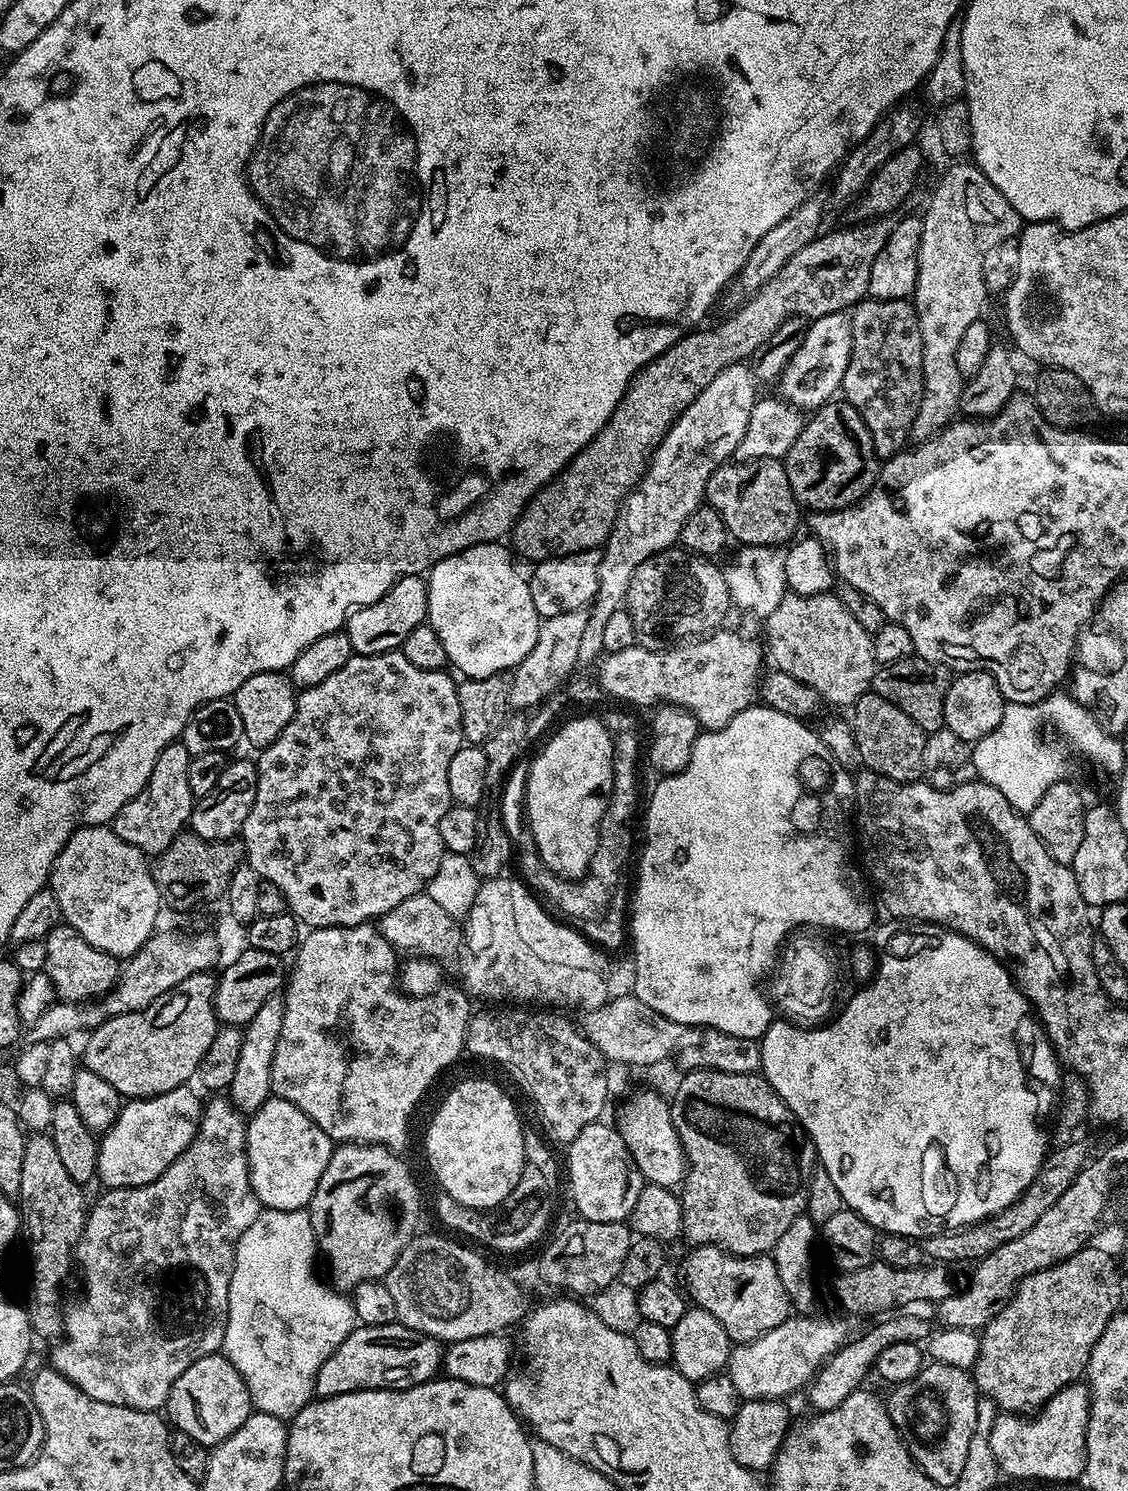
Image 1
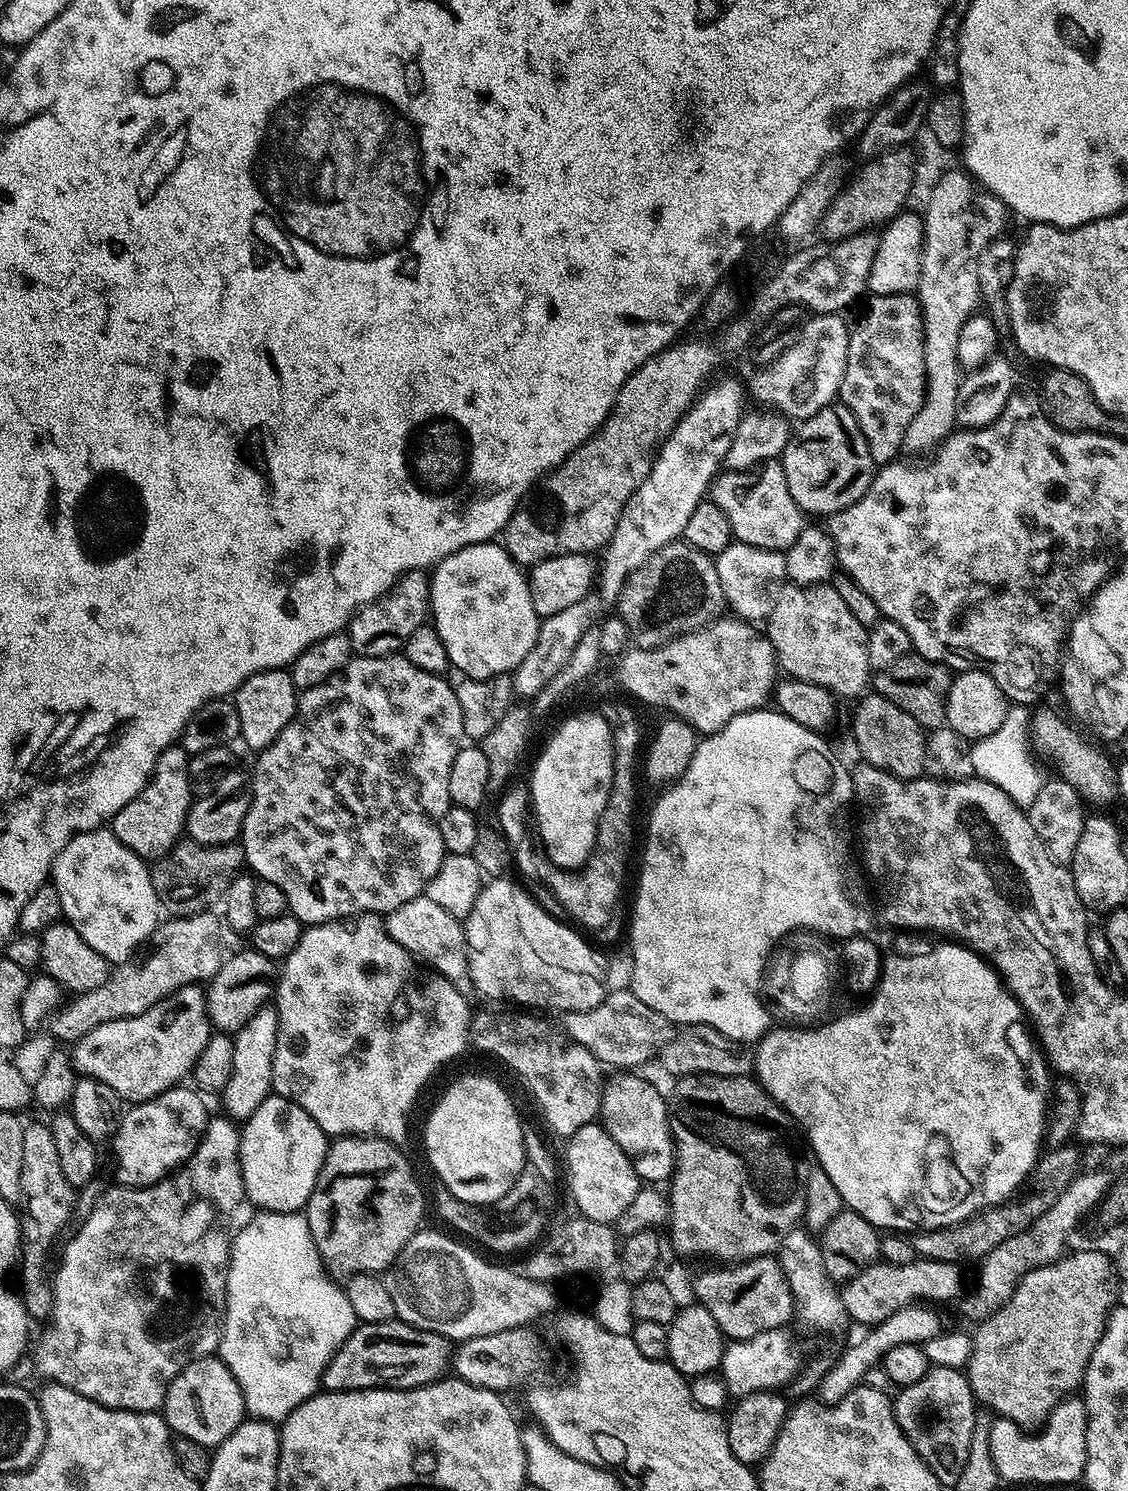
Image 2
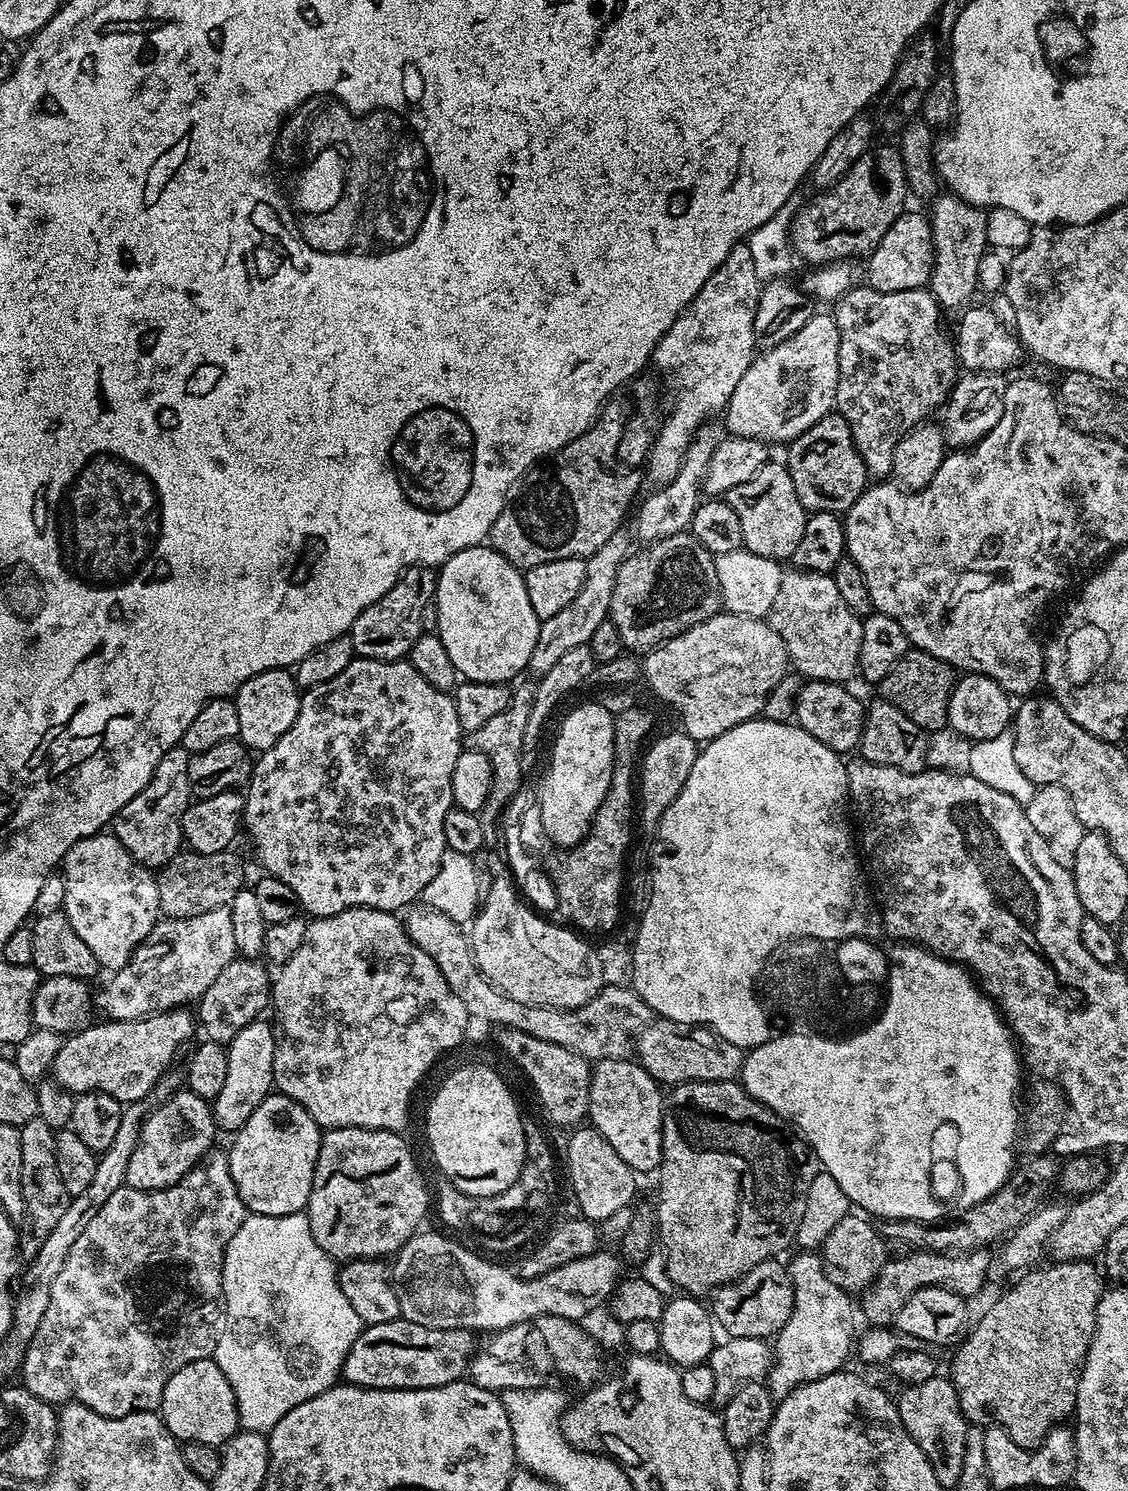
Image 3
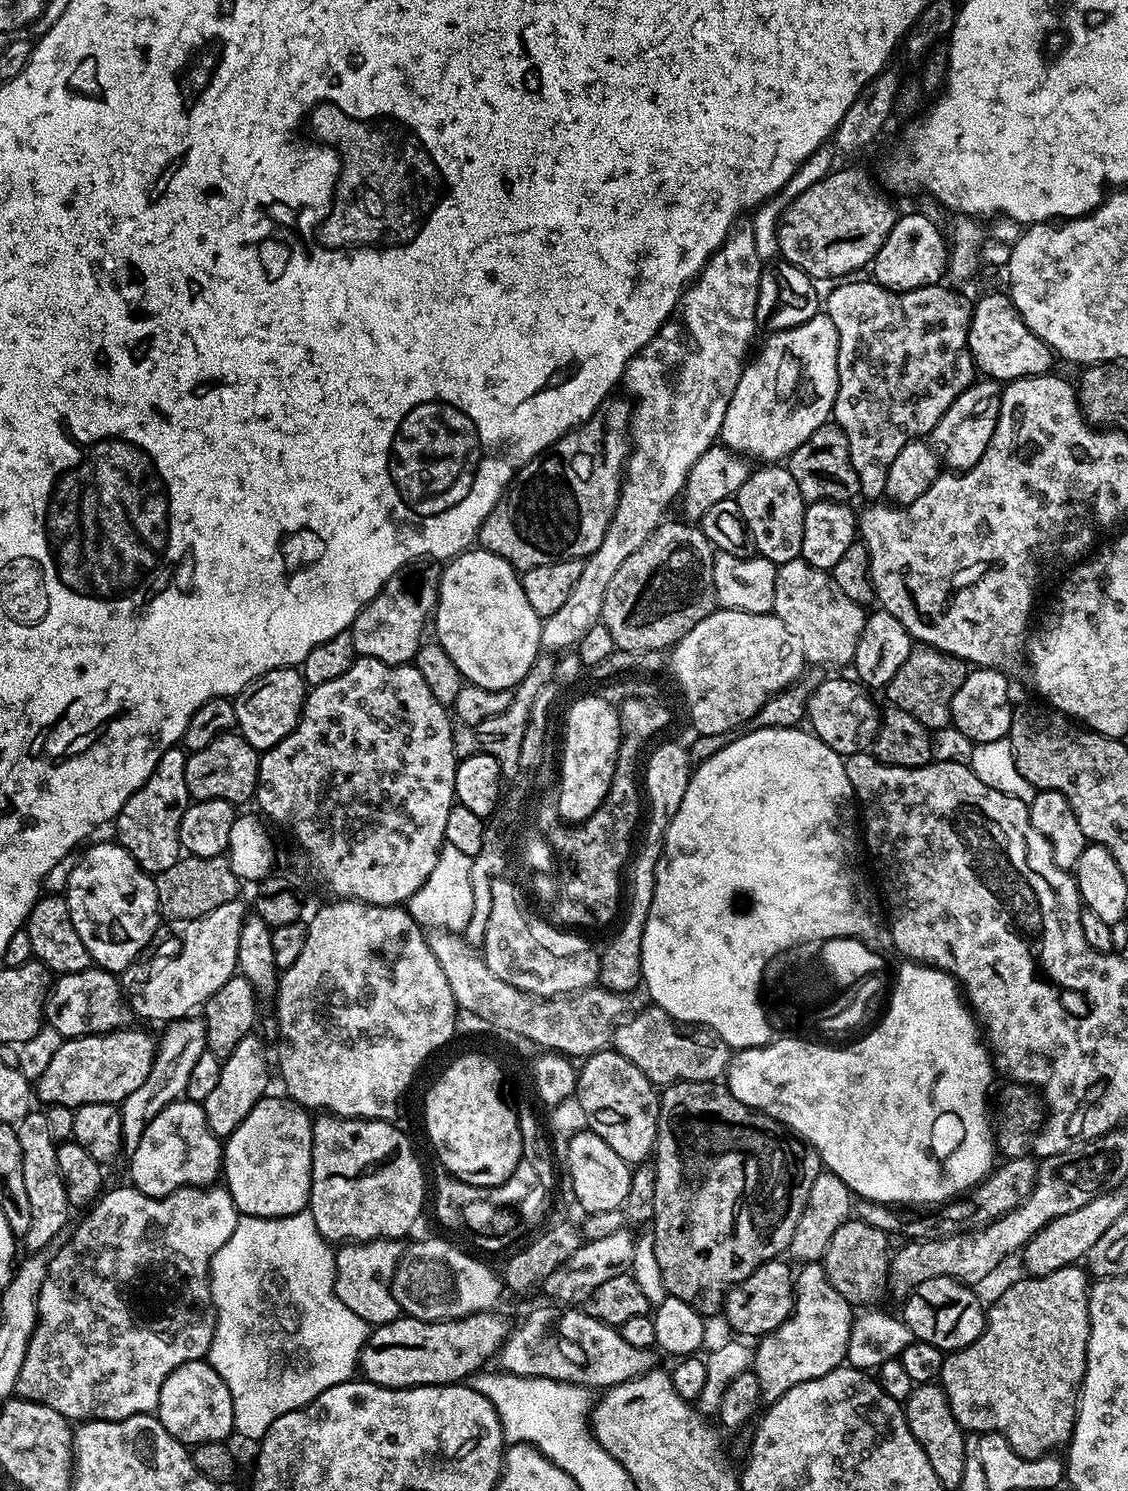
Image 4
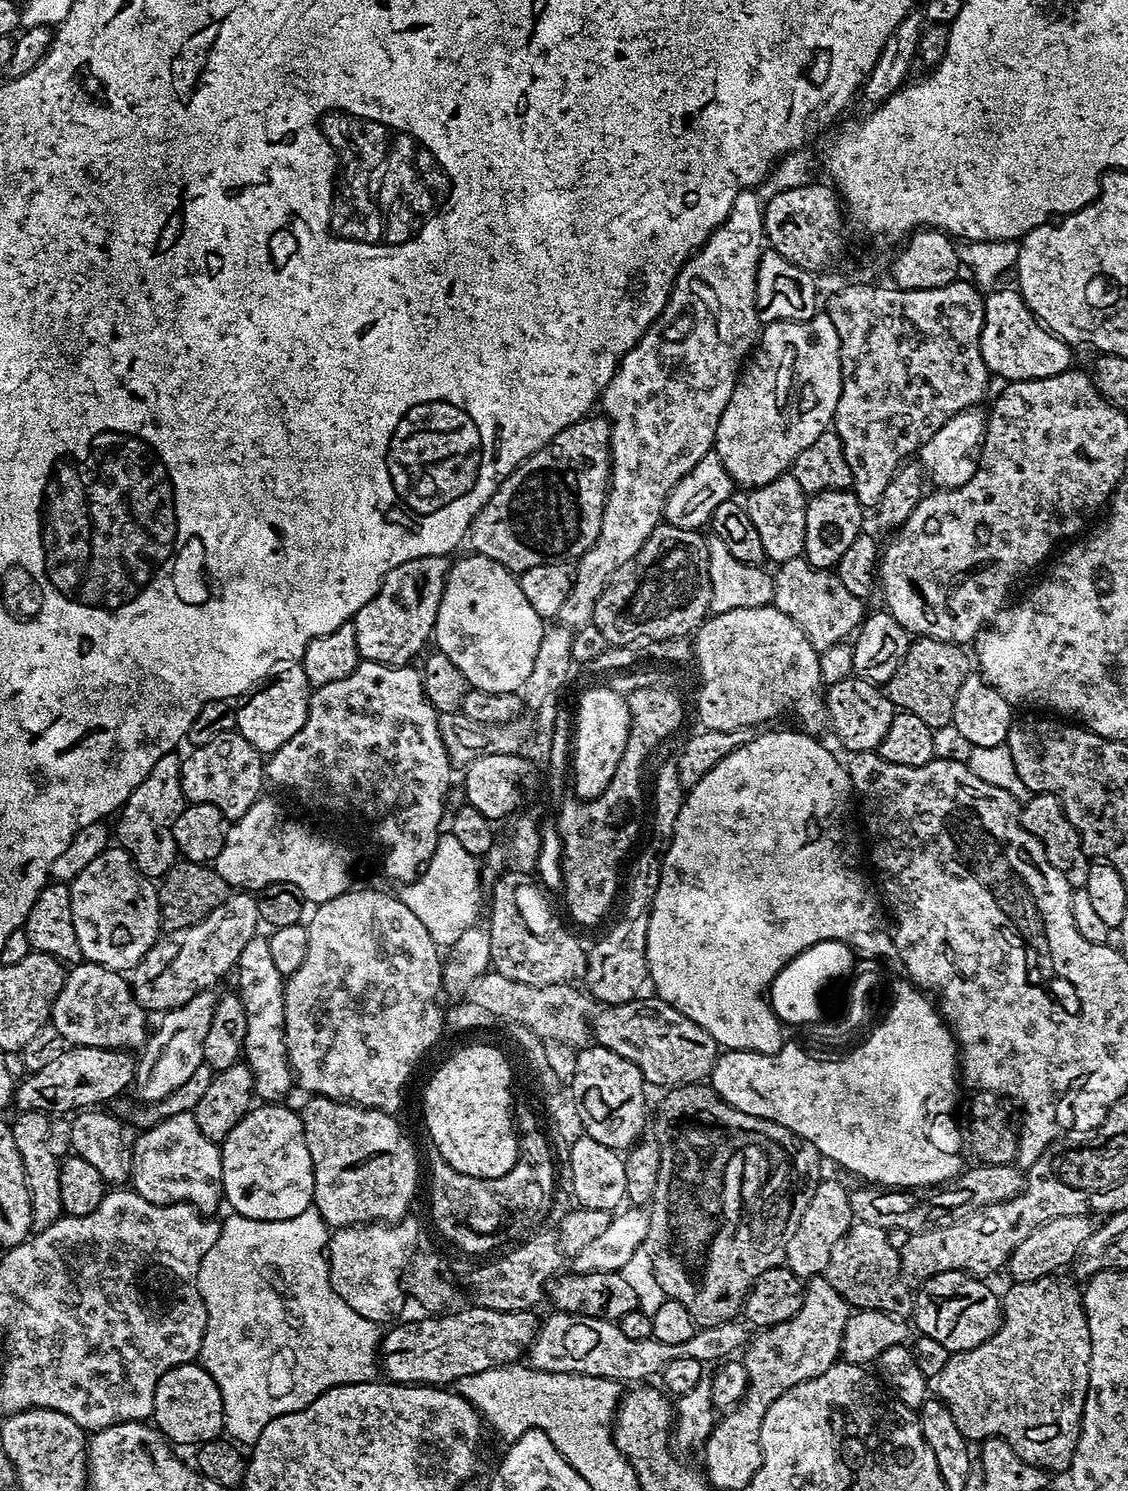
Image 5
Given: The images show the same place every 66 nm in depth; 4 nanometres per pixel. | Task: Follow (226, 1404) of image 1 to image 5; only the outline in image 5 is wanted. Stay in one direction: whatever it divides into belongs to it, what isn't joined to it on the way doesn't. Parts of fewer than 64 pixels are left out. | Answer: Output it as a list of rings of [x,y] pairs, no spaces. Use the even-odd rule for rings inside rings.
[[[199,1363],[180,1364],[166,1370],[166,1374],[158,1378],[150,1420],[173,1445],[205,1444],[217,1439],[224,1432],[222,1394],[214,1378],[210,1378],[208,1371],[200,1367]]]

